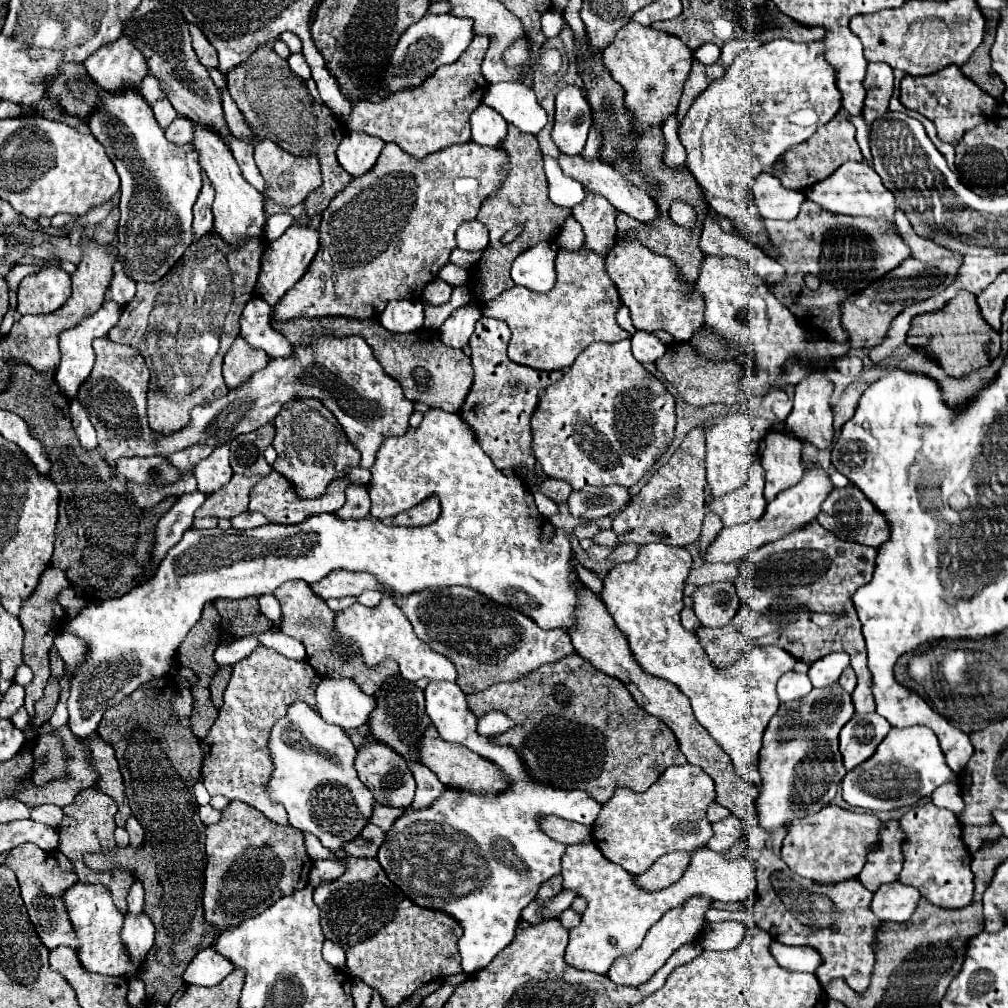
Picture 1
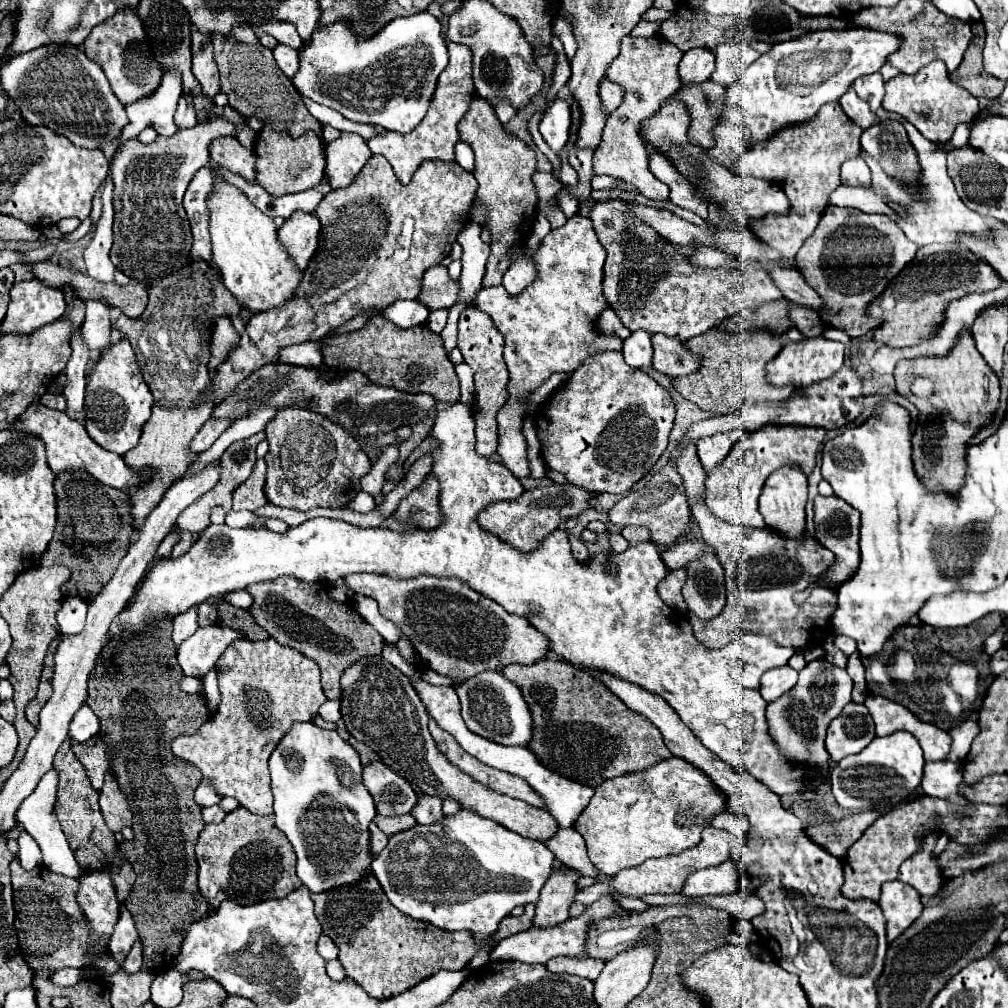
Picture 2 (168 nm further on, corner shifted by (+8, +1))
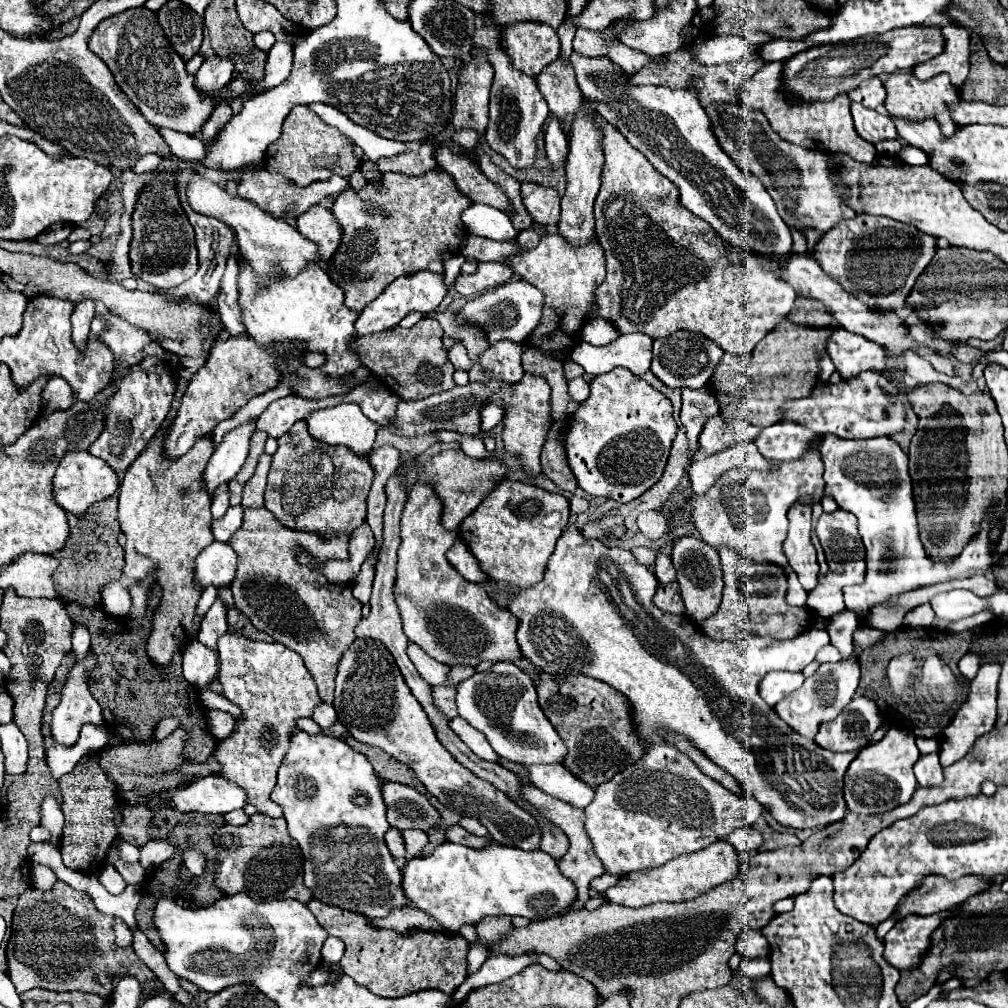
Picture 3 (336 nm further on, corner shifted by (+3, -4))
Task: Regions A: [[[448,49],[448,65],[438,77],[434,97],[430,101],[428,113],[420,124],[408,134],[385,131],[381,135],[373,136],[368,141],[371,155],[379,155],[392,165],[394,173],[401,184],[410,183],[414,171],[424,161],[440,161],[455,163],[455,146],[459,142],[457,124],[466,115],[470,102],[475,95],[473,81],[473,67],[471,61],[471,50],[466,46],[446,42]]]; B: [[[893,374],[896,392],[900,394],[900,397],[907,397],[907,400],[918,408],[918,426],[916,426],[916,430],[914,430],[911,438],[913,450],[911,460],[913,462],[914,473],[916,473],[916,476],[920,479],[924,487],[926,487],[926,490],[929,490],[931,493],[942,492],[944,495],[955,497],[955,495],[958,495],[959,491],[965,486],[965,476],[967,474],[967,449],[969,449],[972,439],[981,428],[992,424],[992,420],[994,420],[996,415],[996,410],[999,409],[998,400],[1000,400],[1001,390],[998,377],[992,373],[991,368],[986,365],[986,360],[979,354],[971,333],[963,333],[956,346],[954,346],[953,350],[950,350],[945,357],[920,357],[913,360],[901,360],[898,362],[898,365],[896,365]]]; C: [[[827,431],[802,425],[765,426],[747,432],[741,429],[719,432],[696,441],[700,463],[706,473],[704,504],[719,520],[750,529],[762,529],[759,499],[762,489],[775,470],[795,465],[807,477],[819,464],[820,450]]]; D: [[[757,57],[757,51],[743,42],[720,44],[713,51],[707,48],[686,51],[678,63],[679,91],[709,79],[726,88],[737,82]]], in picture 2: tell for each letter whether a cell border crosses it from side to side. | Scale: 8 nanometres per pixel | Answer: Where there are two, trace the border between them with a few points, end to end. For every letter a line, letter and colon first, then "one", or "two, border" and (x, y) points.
A: one
B: one
C: two, border (748, 432), (729, 452), (707, 472)
D: two, border (713, 51), (714, 68), (711, 78)

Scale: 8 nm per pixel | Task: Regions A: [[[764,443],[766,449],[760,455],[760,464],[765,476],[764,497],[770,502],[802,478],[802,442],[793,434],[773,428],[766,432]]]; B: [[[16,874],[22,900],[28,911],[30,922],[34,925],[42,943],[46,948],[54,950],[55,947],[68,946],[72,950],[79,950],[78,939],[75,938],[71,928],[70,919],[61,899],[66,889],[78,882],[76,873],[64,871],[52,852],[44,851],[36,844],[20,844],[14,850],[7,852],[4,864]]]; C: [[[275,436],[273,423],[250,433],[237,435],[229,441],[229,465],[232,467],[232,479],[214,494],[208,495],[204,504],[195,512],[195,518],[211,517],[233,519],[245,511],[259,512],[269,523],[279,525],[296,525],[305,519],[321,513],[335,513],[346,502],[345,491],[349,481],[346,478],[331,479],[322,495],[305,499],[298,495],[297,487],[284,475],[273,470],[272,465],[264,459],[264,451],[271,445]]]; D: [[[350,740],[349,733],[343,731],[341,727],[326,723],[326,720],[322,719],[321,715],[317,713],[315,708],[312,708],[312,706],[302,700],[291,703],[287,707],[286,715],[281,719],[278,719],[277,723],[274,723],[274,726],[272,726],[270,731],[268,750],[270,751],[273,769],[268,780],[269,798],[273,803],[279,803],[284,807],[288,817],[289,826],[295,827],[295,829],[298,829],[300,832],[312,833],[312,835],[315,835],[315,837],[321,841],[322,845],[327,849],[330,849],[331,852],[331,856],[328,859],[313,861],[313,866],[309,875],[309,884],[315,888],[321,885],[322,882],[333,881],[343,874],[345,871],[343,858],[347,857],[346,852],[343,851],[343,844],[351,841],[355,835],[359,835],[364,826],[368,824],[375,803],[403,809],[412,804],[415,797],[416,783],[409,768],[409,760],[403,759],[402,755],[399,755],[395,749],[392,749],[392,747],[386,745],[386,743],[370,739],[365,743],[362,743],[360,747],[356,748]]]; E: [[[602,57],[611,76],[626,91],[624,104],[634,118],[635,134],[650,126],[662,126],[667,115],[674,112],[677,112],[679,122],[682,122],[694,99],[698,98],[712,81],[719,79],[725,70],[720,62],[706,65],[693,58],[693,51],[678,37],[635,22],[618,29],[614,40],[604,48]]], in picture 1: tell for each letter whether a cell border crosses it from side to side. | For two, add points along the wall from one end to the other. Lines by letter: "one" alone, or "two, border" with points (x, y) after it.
A: one
B: one
C: two, border (272, 469), (249, 491), (247, 504), (249, 509)
D: two, border (357, 748), (353, 759), (353, 767), (357, 777), (370, 791), (375, 802)
E: two, border (693, 58), (682, 87), (676, 108), (677, 111)

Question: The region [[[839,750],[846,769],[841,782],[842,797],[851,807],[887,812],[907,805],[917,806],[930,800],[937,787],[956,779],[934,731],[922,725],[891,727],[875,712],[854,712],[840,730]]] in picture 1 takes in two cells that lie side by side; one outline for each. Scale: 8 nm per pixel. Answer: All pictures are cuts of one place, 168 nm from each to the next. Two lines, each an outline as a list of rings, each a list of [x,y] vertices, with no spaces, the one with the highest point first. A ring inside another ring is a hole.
[[[854,712],[839,734],[839,750],[846,772],[853,771],[870,759],[890,728],[890,723],[878,713]]]
[[[922,725],[891,727],[874,755],[862,763],[862,766],[846,772],[841,782],[841,791],[842,797],[851,807],[887,812],[907,805],[917,806],[922,801],[930,800],[937,787],[955,779],[955,771],[946,764],[934,731]]]

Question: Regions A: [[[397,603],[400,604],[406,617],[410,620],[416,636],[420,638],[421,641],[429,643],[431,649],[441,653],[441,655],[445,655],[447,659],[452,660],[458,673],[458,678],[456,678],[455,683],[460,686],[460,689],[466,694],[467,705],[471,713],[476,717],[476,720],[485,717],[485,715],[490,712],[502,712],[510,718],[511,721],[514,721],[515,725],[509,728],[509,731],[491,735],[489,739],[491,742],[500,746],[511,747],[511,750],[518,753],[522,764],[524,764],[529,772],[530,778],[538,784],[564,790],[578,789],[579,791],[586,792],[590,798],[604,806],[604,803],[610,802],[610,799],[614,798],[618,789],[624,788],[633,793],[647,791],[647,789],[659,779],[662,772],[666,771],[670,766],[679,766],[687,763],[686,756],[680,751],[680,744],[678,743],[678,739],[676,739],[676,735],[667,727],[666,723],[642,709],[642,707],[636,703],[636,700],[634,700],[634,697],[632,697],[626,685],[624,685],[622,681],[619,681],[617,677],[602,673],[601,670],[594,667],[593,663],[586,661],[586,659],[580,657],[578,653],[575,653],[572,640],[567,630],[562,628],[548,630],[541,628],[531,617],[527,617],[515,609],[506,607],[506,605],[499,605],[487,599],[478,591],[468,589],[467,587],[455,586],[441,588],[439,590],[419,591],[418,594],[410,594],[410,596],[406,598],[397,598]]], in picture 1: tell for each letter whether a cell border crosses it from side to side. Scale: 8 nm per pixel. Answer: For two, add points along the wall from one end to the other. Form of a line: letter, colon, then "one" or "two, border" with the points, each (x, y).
A: two, border (574, 652), (542, 664), (510, 682), (497, 682), (483, 690), (466, 694)

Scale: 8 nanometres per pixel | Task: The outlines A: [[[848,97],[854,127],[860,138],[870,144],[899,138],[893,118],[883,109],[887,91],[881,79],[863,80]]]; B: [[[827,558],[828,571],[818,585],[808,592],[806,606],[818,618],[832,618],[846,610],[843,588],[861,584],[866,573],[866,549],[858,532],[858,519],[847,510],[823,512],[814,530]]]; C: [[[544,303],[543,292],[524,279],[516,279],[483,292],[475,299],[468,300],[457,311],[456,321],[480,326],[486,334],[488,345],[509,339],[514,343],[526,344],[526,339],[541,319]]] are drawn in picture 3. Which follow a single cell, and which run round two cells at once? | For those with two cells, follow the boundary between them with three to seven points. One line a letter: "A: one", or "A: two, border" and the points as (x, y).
A: two, border (851, 102), (860, 102), (868, 108), (882, 108)
B: one
C: one

